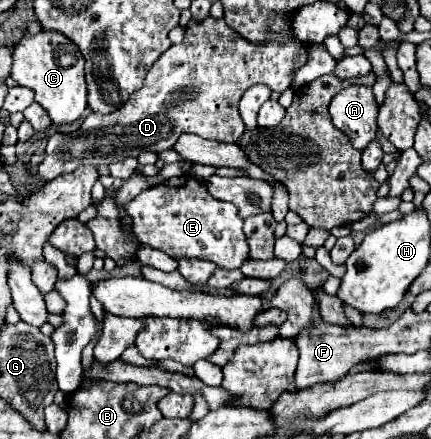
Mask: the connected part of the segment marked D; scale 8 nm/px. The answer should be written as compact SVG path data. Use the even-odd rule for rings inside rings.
M205 18L201 22L191 20L185 28L185 38L181 44L171 46L147 72L145 84L141 90L133 92L125 106L115 110L113 114L89 114L83 120L79 132L73 134L53 134L47 142L45 160L39 164L39 176L43 180L53 180L55 176L77 170L79 166L101 166L121 162L129 156L139 156L141 152L163 152L175 146L175 140L181 134L197 134L205 140L219 142L237 142L243 136L243 120L239 116L239 100L243 92L255 84L265 84L271 90L283 94L289 88L295 56L299 54L301 42L279 36L279 42L267 42L255 46L241 38L233 28L229 28L223 20Z

